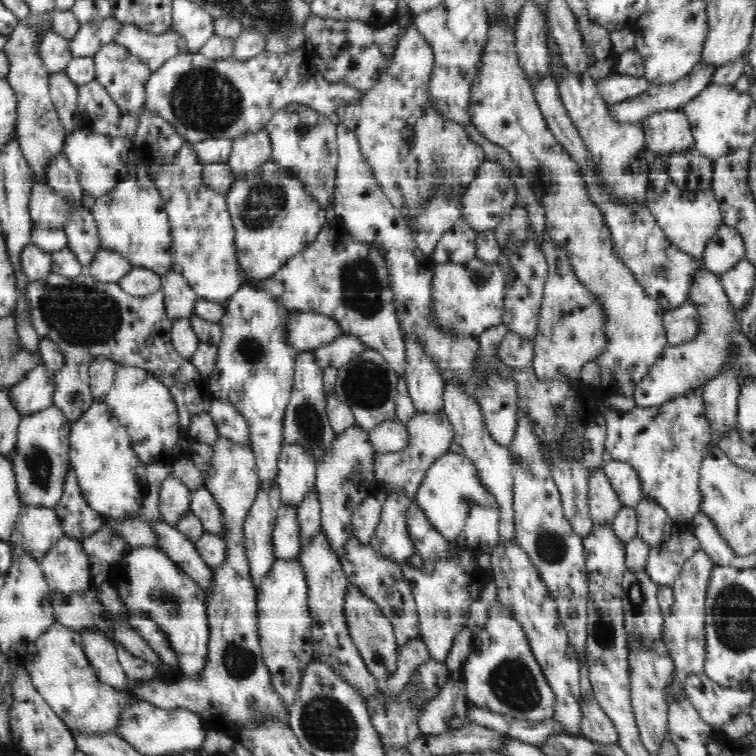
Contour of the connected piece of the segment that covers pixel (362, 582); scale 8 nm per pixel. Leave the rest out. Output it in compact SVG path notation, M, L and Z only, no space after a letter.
M351 537L346 542L344 554L339 561L350 584L361 594L365 594L371 602L375 602L381 614L389 620L389 624L393 626L395 644L399 651L406 646L406 642L419 636L417 606L411 594L410 585L402 577L402 565L394 565L394 562L377 554L370 542L363 544L359 542L359 538L355 537Z

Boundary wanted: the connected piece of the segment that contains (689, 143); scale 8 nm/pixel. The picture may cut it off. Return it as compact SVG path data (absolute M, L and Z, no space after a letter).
M660 110L640 120L646 145L658 155L695 148L690 121L683 110Z

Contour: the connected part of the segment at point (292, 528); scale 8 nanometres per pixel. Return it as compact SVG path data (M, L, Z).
M282 503L273 530L273 556L282 561L299 558L300 546L298 509Z

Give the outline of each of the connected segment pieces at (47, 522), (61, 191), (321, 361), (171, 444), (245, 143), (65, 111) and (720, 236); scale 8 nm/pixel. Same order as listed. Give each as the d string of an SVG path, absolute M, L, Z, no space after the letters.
M24 505L8 543L14 558L18 548L35 562L41 562L63 535L56 510Z
M63 150L54 161L46 166L46 183L52 187L60 196L68 200L80 202L85 195L79 183L77 173L72 165L65 158Z
M344 333L334 342L320 346L313 353L315 354L315 362L323 372L328 366L335 366L340 369L347 363L351 364L354 358L366 351L366 346L362 345L359 338Z
M118 365L113 386L104 400L128 432L134 444L134 452L146 466L153 463L172 466L175 460L192 450L187 432L182 431L179 425L179 414L170 391L147 370Z
M265 128L258 132L246 132L232 141L233 147L227 160L227 166L234 181L252 178L264 162L271 160L272 145Z
M66 71L49 76L50 97L66 135L81 127L77 112L79 86L75 84Z
M722 222L719 232L710 245L706 246L702 262L710 272L722 277L740 260L746 258L746 247L741 235Z

